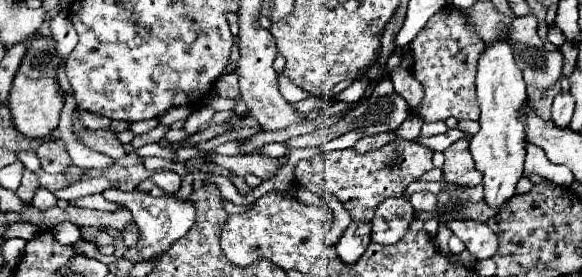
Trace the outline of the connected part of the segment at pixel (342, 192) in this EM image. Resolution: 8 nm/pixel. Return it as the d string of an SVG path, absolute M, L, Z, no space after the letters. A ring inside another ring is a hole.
M399 138L367 154L357 154L353 150L335 150L335 152L319 154L307 162L301 160L295 166L295 178L299 180L301 186L305 186L307 190L319 196L325 196L325 194L337 196L343 202L343 206L349 210L353 220L371 220L373 210L377 208L379 202L391 196L403 196L403 190L409 182L421 178L421 174L433 168L431 156L433 156L431 148L417 144L415 140ZM395 152L401 154L401 160L399 164L391 166Z

